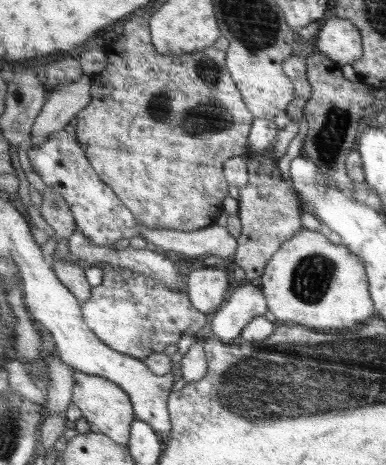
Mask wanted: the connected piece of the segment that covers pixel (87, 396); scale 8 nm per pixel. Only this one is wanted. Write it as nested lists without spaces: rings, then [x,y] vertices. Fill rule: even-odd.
[[[79,370],[73,372],[74,386],[71,402],[81,410],[82,416],[90,425],[94,424],[100,433],[104,433],[118,444],[126,445],[130,442],[131,424],[134,422],[134,406],[131,397],[111,380],[101,376],[89,375]]]

